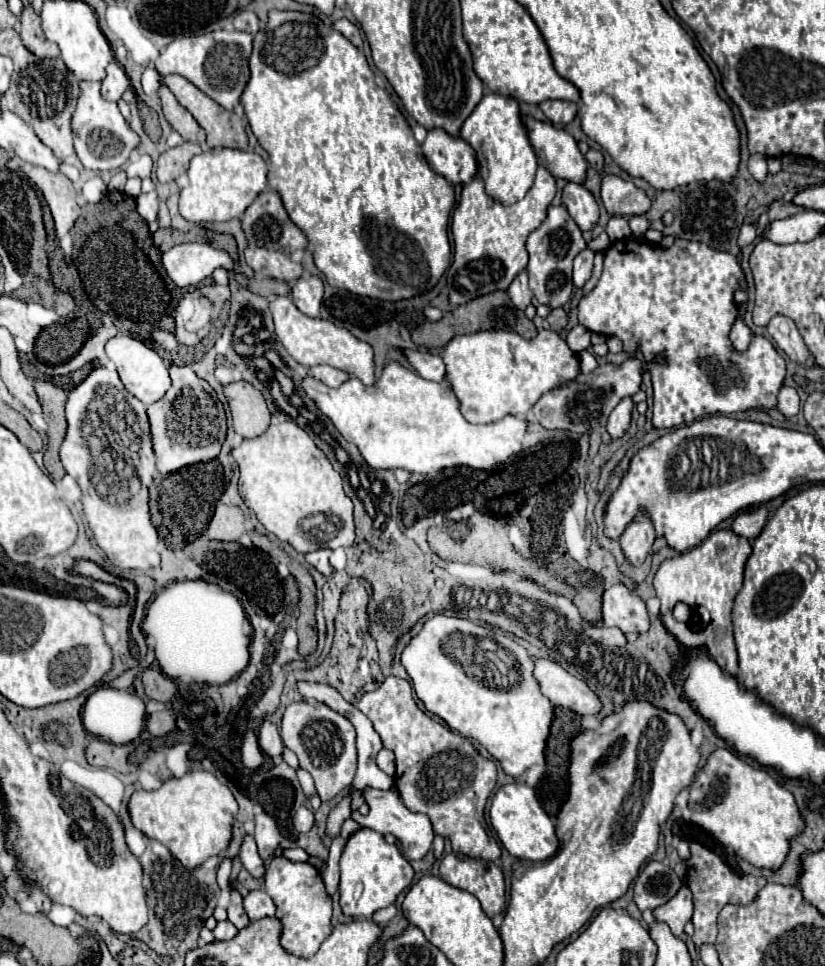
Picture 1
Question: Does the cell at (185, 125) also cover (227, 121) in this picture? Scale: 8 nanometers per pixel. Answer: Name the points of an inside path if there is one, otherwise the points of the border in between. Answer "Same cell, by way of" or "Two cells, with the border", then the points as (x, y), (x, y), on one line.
Two cells, with the border (163, 82), (175, 95), (175, 98), (191, 112), (199, 126), (205, 130), (206, 146)

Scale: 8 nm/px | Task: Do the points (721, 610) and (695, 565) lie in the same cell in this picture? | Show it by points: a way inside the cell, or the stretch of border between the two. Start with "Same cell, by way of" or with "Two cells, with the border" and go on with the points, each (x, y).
Same cell, by way of (709, 591), (713, 578)

